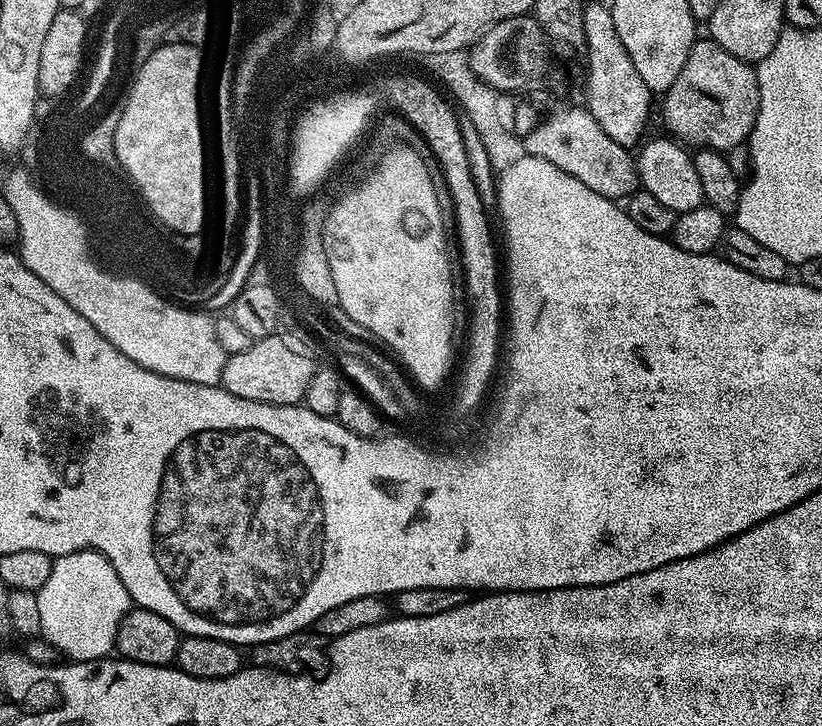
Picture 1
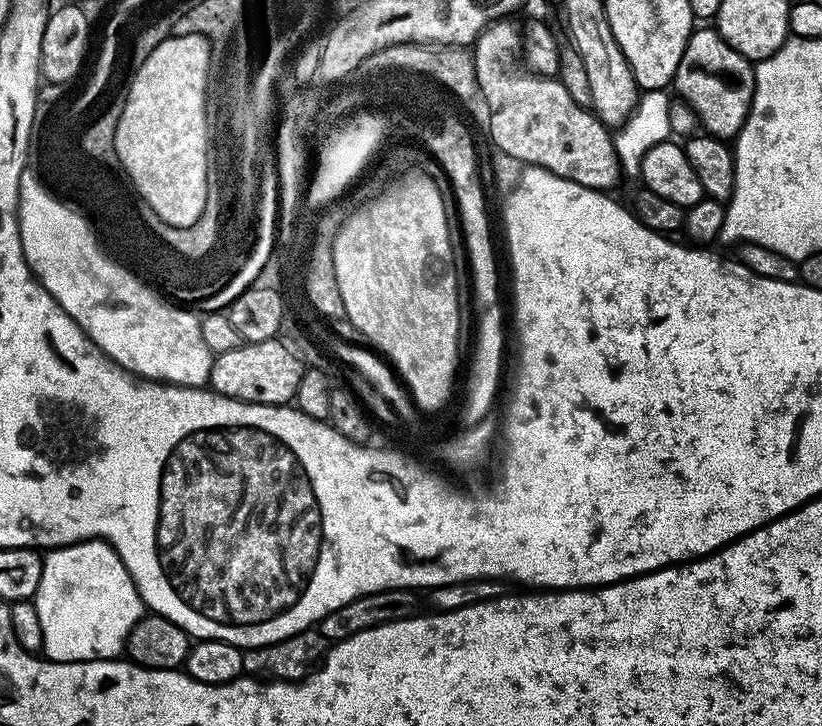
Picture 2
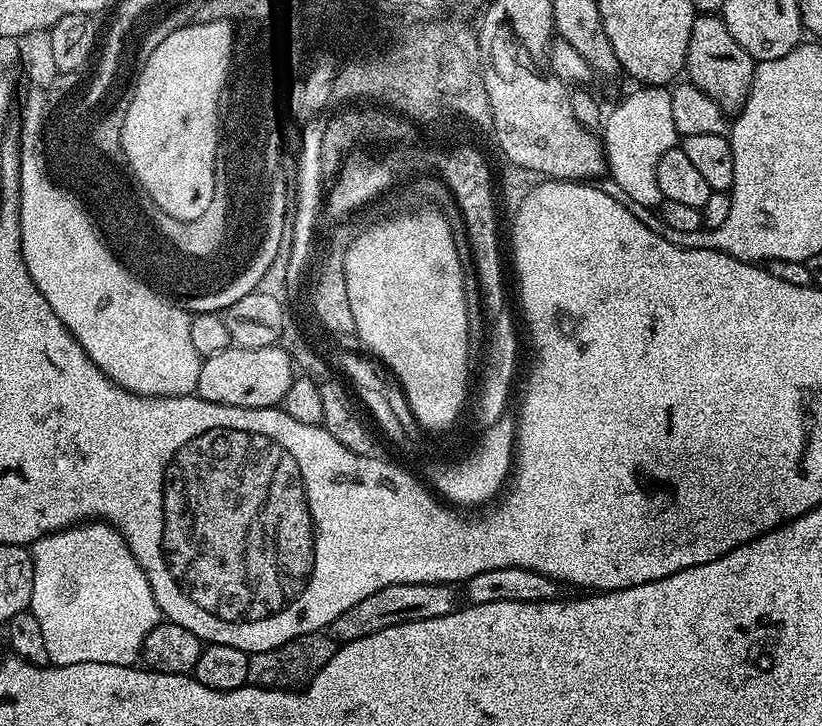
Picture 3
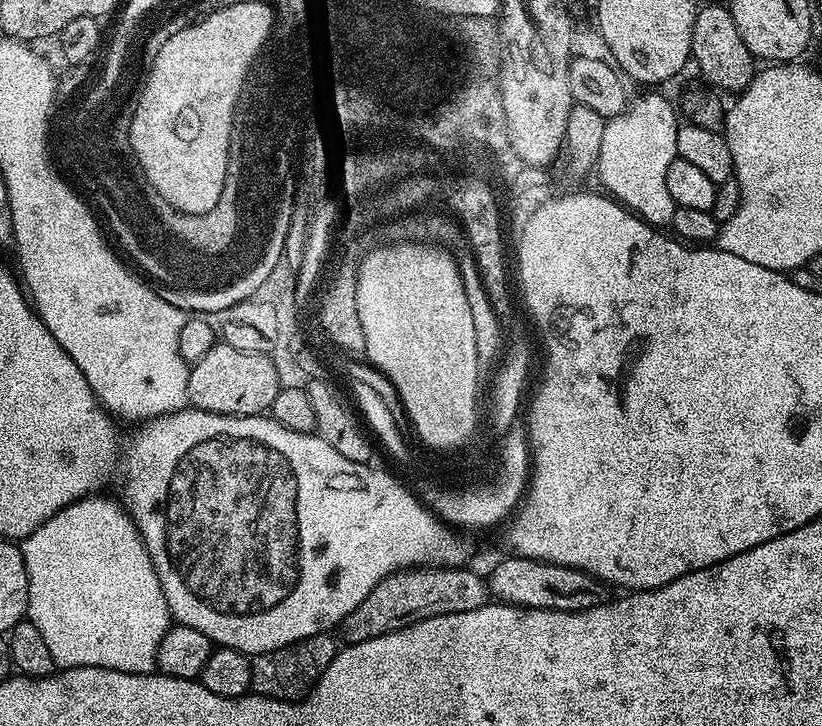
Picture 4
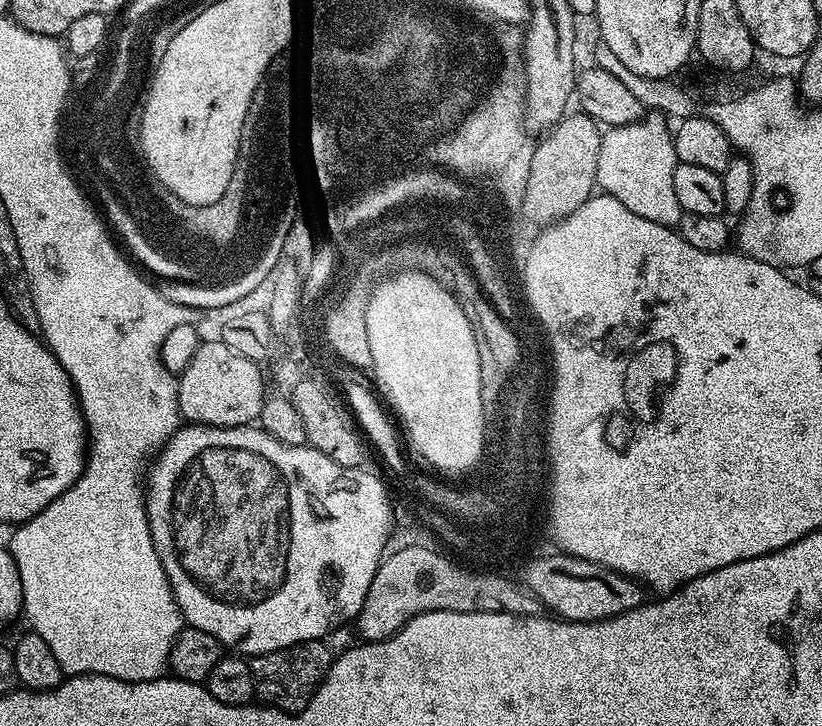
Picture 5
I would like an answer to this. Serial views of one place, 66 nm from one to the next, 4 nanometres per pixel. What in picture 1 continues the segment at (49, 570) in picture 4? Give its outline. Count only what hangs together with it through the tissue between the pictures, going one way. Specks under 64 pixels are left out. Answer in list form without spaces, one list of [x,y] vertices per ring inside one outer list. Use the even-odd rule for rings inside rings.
[[[86,551],[66,554],[53,559],[50,578],[36,593],[38,615],[42,617],[40,631],[43,639],[53,644],[57,653],[64,652],[69,661],[103,660],[116,647],[116,635],[124,615],[133,607],[132,596],[126,590],[122,578],[118,578],[118,570],[100,552]]]

